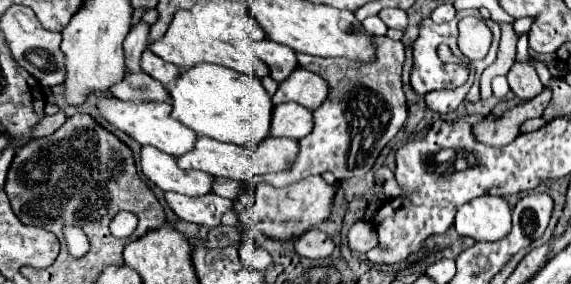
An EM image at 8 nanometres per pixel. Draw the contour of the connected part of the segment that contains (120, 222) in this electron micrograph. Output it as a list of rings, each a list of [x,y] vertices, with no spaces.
[[[118,212],[110,222],[110,232],[116,238],[128,238],[135,229],[138,219],[131,212]]]

